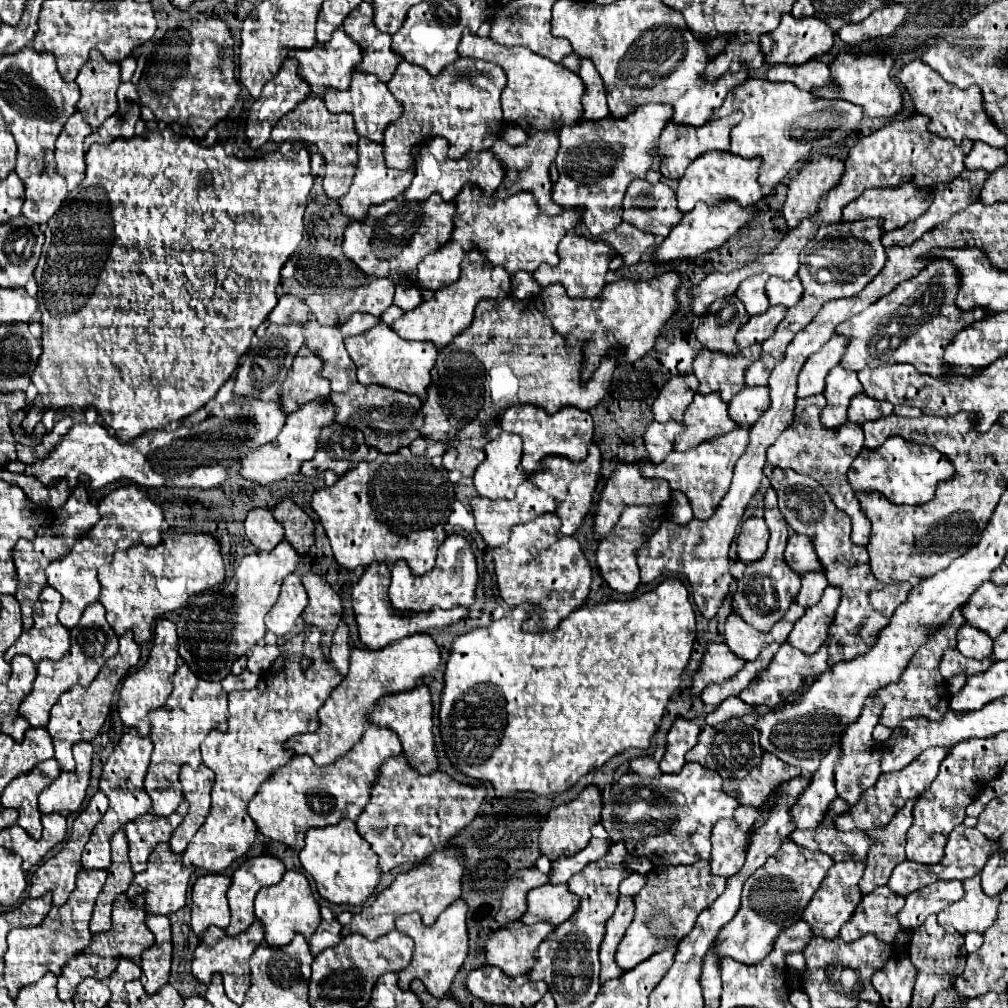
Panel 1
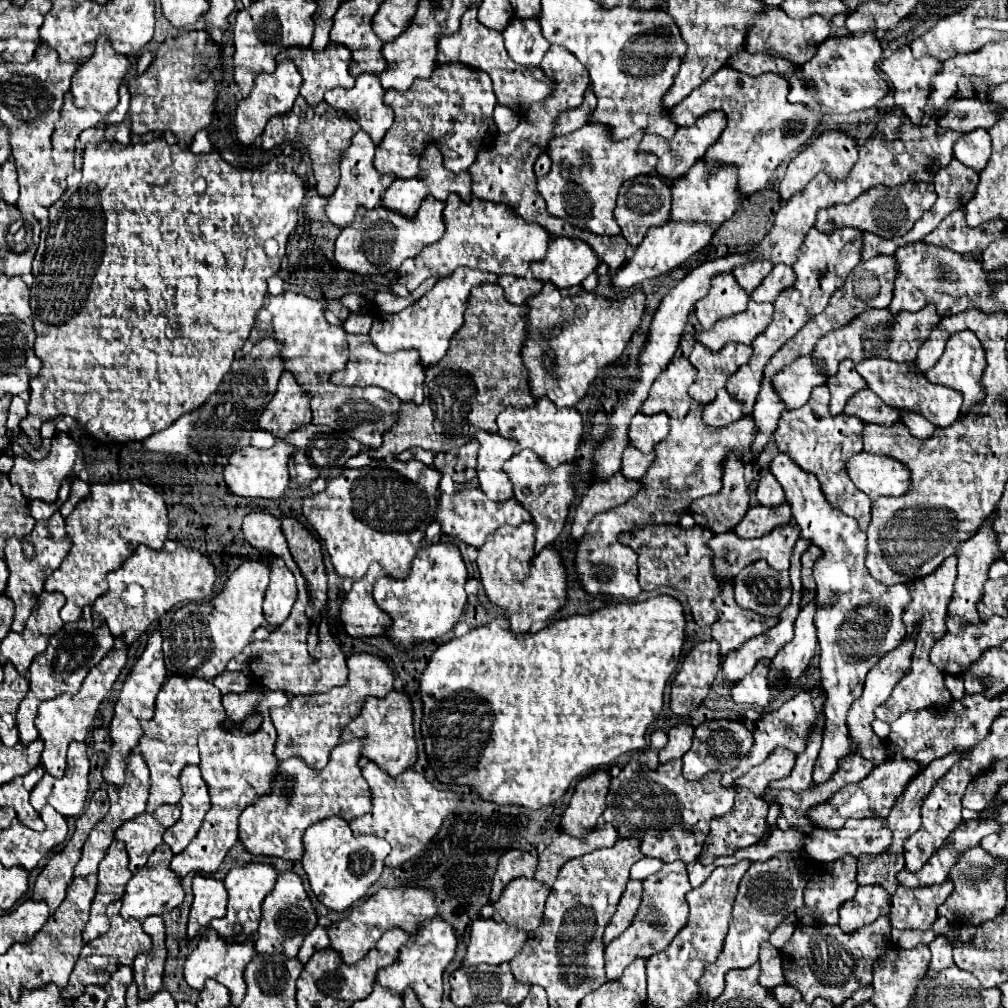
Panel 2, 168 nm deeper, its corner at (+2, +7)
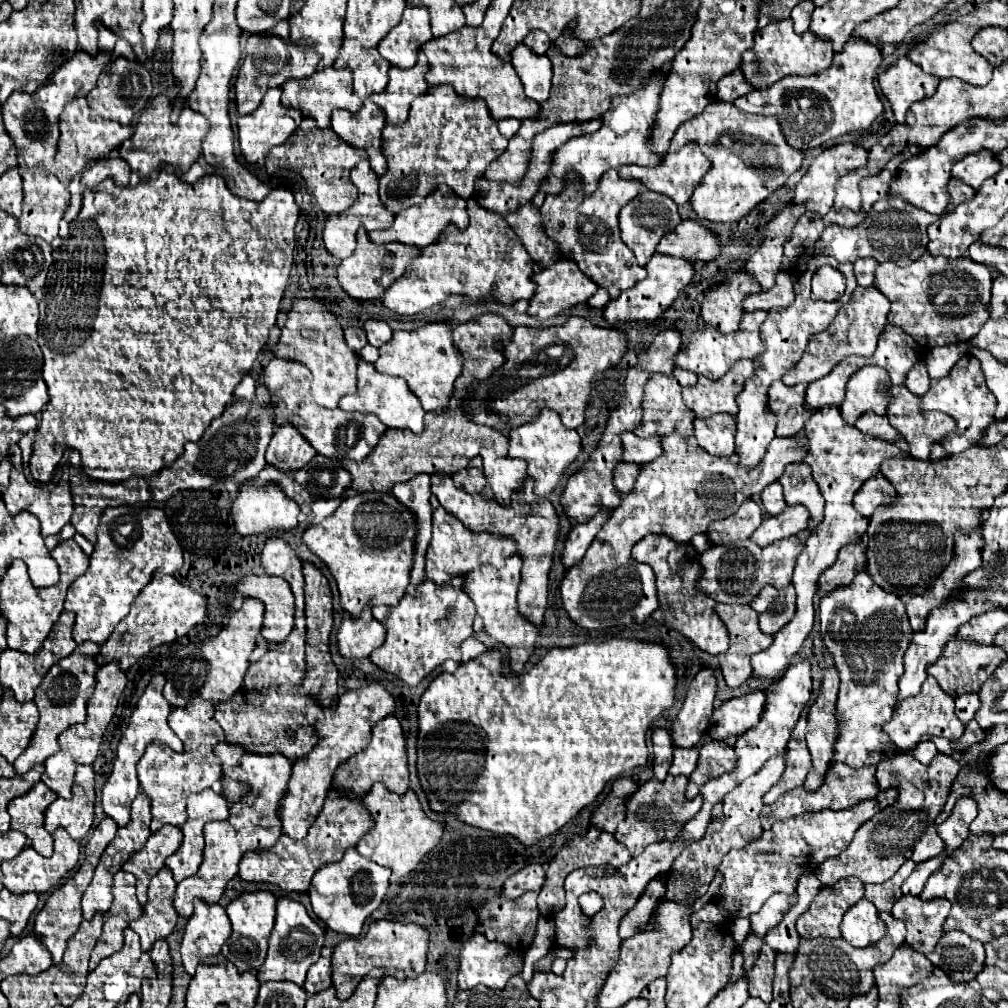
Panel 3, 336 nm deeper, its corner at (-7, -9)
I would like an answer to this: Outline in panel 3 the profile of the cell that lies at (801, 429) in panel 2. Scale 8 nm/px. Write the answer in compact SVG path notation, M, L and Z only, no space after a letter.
M824 406L820 408L804 426L806 438L808 438L808 446L806 446L806 456L804 456L804 464L808 464L812 468L812 476L820 488L820 494L826 500L826 510L824 510L824 520L820 524L820 528L816 530L816 534L812 534L806 540L806 546L802 550L802 554L796 560L796 568L794 568L794 578L792 578L792 586L796 588L796 614L790 620L790 624L786 624L776 636L774 636L774 644L758 654L752 656L752 668L754 668L754 676L758 678L770 678L774 680L778 674L784 672L784 668L788 666L788 662L794 658L794 654L800 650L804 638L810 634L812 630L812 620L814 620L814 594L816 594L816 582L818 576L834 564L838 550L846 544L860 544L866 528L868 528L868 518L864 518L862 514L856 512L852 498L858 492L858 488L872 478L882 460L888 456L908 456L906 452L898 450L896 446L884 442L884 440L876 440L874 436L864 436L856 426L844 424L840 410L836 406Z

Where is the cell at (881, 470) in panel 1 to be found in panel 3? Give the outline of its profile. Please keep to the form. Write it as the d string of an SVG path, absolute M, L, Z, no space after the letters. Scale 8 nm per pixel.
M878 472L876 476L872 476L872 480L866 480L862 484L860 492L856 492L854 496L854 504L862 516L870 518L878 506L892 504L896 496L896 488L890 484L890 480L886 480L886 476Z

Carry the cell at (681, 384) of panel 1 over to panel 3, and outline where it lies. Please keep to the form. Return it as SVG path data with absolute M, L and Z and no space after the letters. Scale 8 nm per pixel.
M676 368L674 376L652 376L652 380L648 380L648 388L644 392L644 420L640 424L640 428L636 428L634 432L642 438L648 438L652 434L672 434L672 432L680 432L684 438L694 434L694 412L684 404L682 400L682 388L686 386L694 386L696 384L696 374Z

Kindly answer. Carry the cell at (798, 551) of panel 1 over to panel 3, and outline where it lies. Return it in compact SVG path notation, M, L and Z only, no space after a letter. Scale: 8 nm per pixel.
M798 536L784 538L770 546L756 546L752 540L740 540L734 544L710 546L710 550L700 554L700 564L704 564L704 576L700 578L700 590L712 596L716 602L724 604L750 604L760 588L772 584L774 588L786 588L792 580L792 570L796 556L802 552L804 544Z

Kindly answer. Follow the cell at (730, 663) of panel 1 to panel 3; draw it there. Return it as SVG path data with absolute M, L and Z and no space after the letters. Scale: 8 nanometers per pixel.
M702 668L694 676L684 706L674 720L672 726L674 746L690 748L700 742L700 738L708 730L708 722L714 712L714 698L716 698L714 668Z

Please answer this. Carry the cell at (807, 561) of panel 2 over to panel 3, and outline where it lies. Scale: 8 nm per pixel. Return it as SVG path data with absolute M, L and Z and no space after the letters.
M856 544L844 546L844 548L838 552L836 562L834 562L828 570L824 570L824 572L820 574L818 594L828 594L828 592L832 592L832 588L836 588L836 586L850 584L858 568L866 568L864 546L856 546Z

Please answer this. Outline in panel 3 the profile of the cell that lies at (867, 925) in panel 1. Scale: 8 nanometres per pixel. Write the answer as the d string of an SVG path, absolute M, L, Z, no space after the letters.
M862 898L846 912L840 928L842 938L856 948L866 948L888 932L884 920L878 914L878 908L866 898Z

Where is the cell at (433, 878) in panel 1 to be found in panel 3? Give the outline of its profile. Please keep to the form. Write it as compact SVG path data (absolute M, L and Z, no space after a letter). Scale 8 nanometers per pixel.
M376 920L370 924L368 932L362 938L346 938L342 940L332 954L332 984L340 1000L348 998L356 984L364 978L364 966L376 968L382 966L386 970L414 970L416 974L424 972L426 952L428 952L428 930L420 924L400 924L392 920Z

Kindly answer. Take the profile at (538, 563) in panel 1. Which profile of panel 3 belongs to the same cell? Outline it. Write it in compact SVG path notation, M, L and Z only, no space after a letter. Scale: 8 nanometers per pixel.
M512 554L510 558L506 558L506 564L502 568L496 568L492 564L484 564L472 572L468 572L468 578L464 582L464 590L470 594L470 598L476 604L478 614L484 620L484 628L486 632L496 638L498 642L506 644L510 650L510 664L514 668L514 672L522 672L526 660L530 658L534 644L542 632L542 626L532 624L526 616L520 614L518 610L518 584L520 584L520 570L522 570L522 558L518 554Z

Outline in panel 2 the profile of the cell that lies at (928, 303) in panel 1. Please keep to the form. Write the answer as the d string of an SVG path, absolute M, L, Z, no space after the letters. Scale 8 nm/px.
M933 304L925 306L917 314L899 312L897 316L893 316L885 308L883 310L875 310L875 308L867 310L861 316L857 316L851 324L839 328L839 330L831 330L827 336L823 336L817 342L817 348L813 352L815 368L821 370L827 378L831 378L831 376L835 376L839 362L845 360L845 358L853 360L855 364L863 362L865 358L873 358L873 356L895 360L895 362L915 362L917 350L929 338L929 332L933 330L933 326L939 320L941 318L939 318Z

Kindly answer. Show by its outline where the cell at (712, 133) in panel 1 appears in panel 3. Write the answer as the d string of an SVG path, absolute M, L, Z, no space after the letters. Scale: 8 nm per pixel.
M688 142L684 148L680 148L680 152L668 152L666 158L662 160L662 164L654 166L654 168L646 168L646 166L628 166L626 176L628 178L636 178L640 180L648 190L652 192L660 192L664 196L670 196L676 204L684 204L690 200L692 192L698 188L700 180L706 176L706 172L712 168L712 162L702 154L700 146L696 142Z

